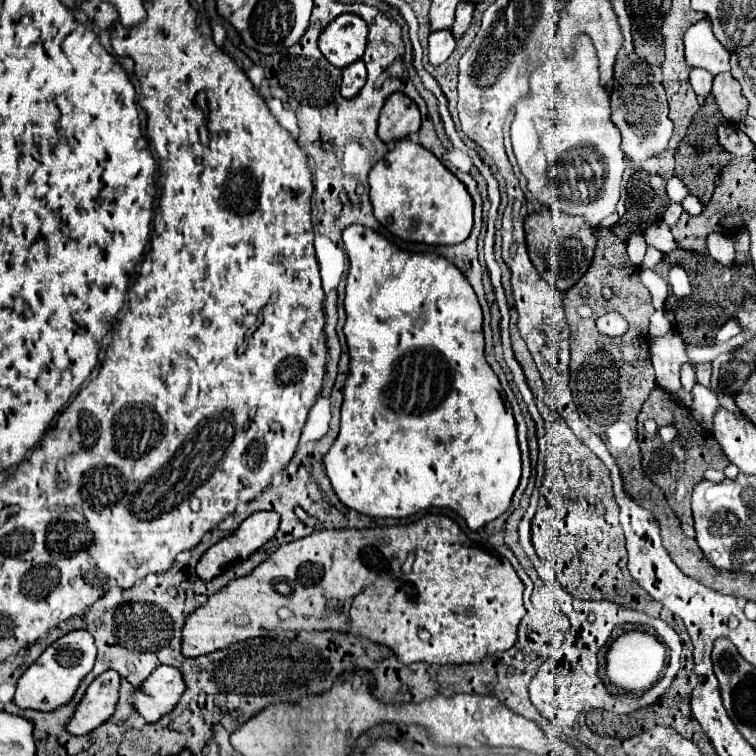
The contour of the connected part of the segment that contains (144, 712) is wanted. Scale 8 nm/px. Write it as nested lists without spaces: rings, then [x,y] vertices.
[[[159,666],[133,694],[133,704],[145,722],[153,724],[177,706],[183,692],[185,680],[181,672],[173,666]]]

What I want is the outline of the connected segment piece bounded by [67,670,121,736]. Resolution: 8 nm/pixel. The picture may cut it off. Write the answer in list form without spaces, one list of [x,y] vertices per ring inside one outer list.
[[[107,670],[103,672],[85,692],[85,698],[77,706],[77,712],[73,720],[67,724],[67,730],[71,734],[89,734],[93,728],[101,726],[109,716],[113,716],[117,700],[119,700],[119,684],[121,676],[119,672]]]

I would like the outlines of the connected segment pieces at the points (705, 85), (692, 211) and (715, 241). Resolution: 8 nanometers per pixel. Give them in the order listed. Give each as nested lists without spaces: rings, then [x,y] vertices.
[[[693,68],[693,70],[691,70],[691,74],[689,74],[689,82],[691,82],[691,86],[693,86],[695,94],[705,98],[705,96],[709,96],[709,92],[711,92],[713,74],[709,74],[709,72],[701,70],[701,68]]]
[[[687,196],[683,202],[681,202],[683,210],[690,215],[697,215],[702,212],[703,205],[695,198],[695,196]]]
[[[713,232],[709,238],[707,238],[707,248],[709,248],[709,256],[721,264],[727,264],[727,262],[733,262],[733,256],[735,256],[735,248],[733,248],[733,240],[731,236],[727,234],[721,234],[721,232]]]

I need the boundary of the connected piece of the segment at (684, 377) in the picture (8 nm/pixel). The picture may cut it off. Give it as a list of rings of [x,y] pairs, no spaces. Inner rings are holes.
[[[685,363],[681,367],[680,375],[683,389],[688,392],[691,392],[694,384],[696,383],[695,369],[691,365]]]

